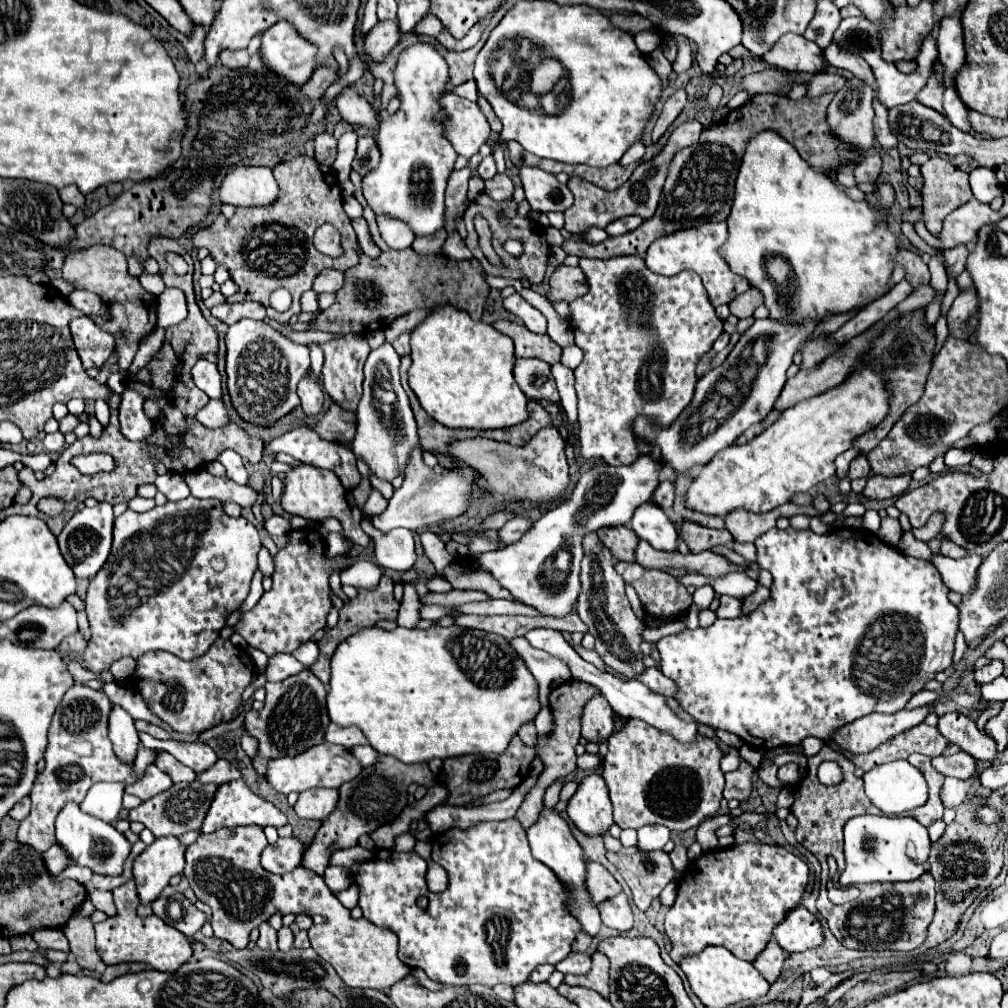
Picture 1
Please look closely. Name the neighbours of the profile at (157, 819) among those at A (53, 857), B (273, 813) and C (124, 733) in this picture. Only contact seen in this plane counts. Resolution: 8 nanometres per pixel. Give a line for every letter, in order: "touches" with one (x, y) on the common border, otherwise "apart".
A: apart
B: touches (208, 808)
C: apart

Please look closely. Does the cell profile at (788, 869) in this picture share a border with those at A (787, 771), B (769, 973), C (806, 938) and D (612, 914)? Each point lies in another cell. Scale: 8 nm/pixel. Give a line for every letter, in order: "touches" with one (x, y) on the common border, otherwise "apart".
A: apart
B: touches (762, 950)
C: touches (783, 918)
D: apart

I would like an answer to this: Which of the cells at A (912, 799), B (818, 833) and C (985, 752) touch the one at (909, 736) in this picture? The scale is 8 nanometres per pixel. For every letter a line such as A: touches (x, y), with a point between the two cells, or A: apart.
A: touches (885, 762)
B: touches (849, 759)
C: touches (942, 734)

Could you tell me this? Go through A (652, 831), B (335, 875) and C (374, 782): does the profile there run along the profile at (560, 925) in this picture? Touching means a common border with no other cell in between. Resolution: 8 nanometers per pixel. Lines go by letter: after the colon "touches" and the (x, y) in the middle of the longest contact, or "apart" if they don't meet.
A: apart
B: touches (343, 868)
C: touches (339, 849)

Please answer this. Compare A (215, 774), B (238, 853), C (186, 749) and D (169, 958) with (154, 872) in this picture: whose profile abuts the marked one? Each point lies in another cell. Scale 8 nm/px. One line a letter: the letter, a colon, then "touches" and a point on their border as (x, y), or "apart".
A: apart
B: touches (184, 859)
C: apart
D: touches (136, 890)

